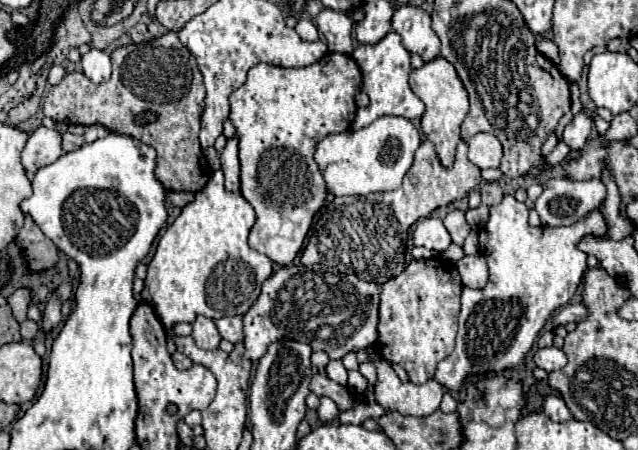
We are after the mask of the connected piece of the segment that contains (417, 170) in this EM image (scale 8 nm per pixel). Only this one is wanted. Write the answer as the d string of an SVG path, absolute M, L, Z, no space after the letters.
M424 141L418 147L414 163L400 189L392 193L370 193L366 197L334 197L334 201L320 211L300 261L304 265L322 263L338 269L344 265L346 273L354 273L360 279L374 281L378 285L400 275L404 269L406 239L398 239L398 235L406 237L408 229L418 219L428 217L436 207L444 207L464 197L482 181L480 169L468 161L466 153L468 145L460 141L454 167L448 169L436 157L434 145Z

